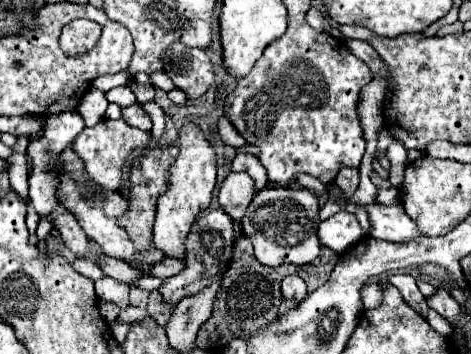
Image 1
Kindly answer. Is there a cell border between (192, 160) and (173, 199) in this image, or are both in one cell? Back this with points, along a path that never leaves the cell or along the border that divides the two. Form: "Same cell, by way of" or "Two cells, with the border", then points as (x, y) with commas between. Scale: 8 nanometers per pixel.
Same cell, by way of (192, 175), (182, 185), (172, 197)

